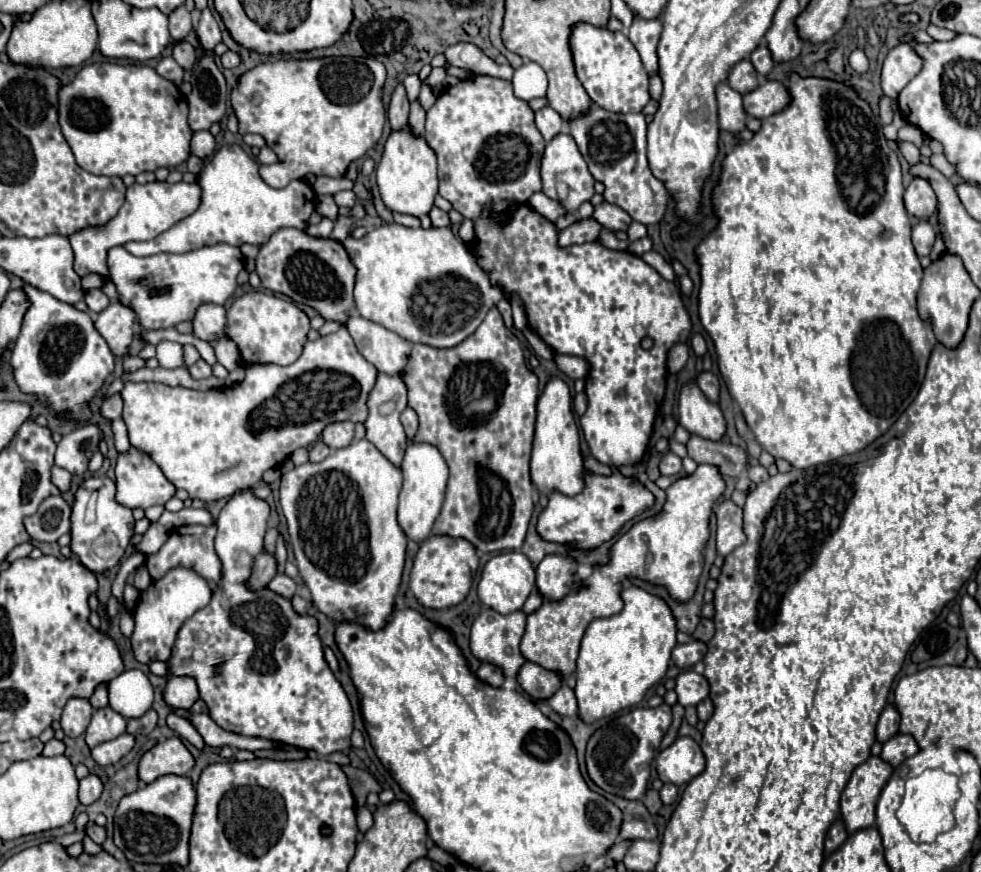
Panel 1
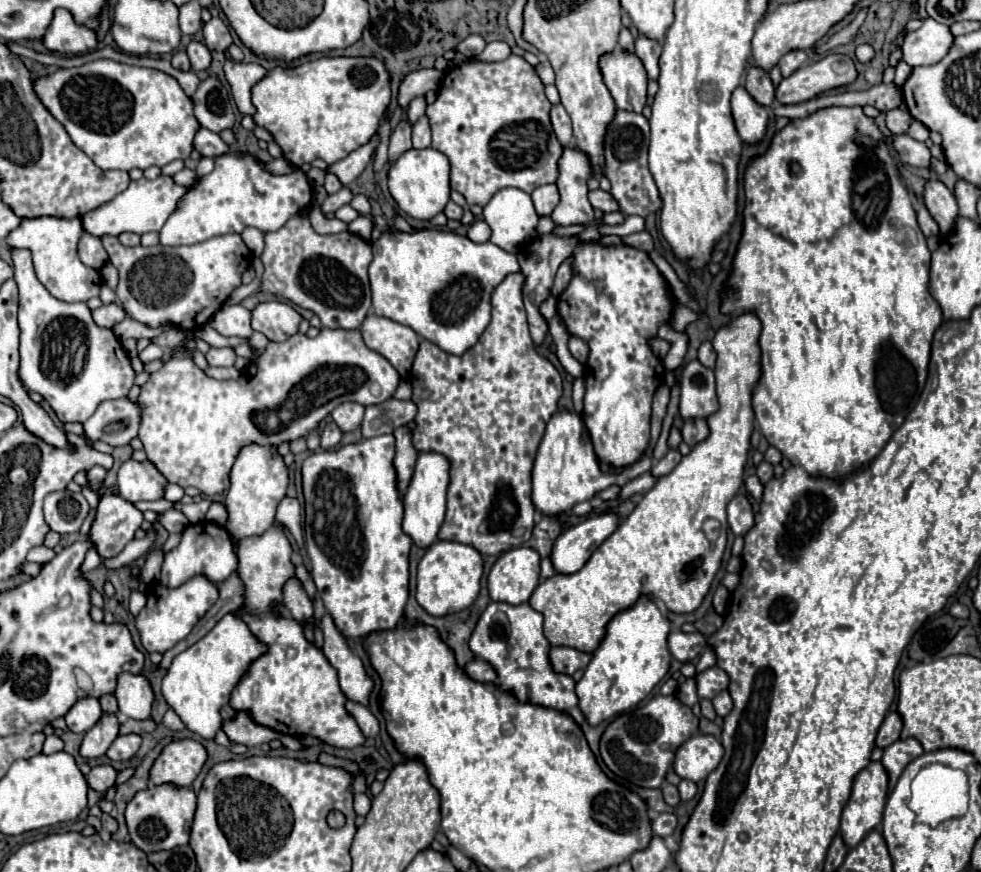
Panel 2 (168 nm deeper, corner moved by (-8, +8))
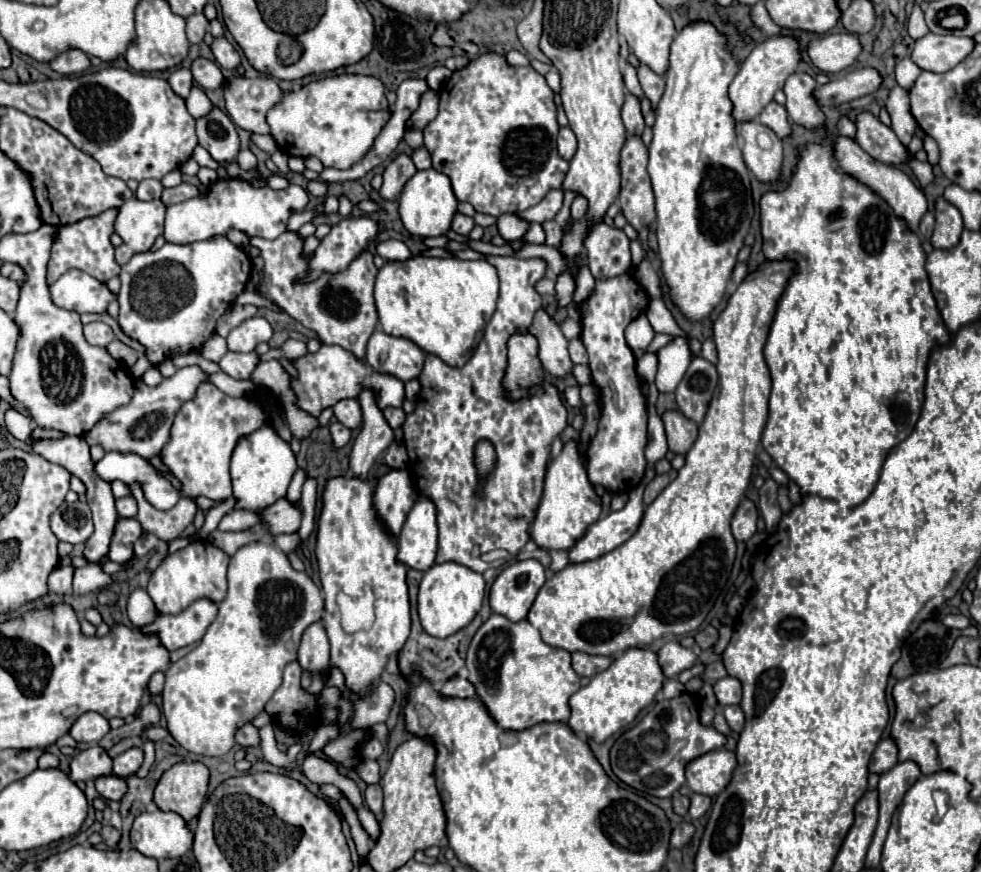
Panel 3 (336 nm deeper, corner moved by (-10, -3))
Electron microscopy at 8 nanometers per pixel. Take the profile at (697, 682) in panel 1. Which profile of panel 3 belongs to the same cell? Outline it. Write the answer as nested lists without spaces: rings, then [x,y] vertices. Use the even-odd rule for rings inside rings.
[[[723,677],[713,685],[719,705],[739,705],[741,703],[741,681],[735,677]]]

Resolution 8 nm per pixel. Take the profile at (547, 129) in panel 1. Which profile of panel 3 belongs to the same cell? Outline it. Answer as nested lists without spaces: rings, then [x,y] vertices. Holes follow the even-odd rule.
[[[561,127],[557,145],[559,145],[559,155],[561,155],[565,161],[571,161],[571,157],[573,157],[575,151],[577,151],[577,139],[575,139],[575,133],[573,133],[569,127]]]

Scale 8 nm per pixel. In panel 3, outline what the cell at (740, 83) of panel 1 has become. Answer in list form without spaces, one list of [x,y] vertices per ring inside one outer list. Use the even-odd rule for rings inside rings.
[[[771,101],[759,115],[759,121],[763,125],[767,125],[769,129],[773,129],[773,133],[779,137],[779,139],[785,139],[791,135],[791,121],[787,117],[787,111],[783,105]]]

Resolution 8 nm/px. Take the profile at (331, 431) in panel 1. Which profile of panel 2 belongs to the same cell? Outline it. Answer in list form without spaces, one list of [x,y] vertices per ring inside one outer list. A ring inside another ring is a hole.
[[[345,402],[345,404],[337,406],[331,412],[331,416],[333,416],[333,420],[335,420],[335,424],[339,426],[341,432],[353,432],[353,430],[357,430],[361,426],[363,412],[365,412],[365,408],[361,404]]]

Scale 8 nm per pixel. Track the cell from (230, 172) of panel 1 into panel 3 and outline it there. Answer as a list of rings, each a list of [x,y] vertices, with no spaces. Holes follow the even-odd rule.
[[[221,179],[209,187],[207,197],[195,197],[167,207],[165,239],[171,243],[193,243],[213,235],[225,235],[227,229],[239,229],[263,239],[277,239],[287,229],[291,211],[301,211],[307,203],[307,191],[299,185],[289,185],[287,191],[275,191],[269,187],[255,189],[243,179]]]

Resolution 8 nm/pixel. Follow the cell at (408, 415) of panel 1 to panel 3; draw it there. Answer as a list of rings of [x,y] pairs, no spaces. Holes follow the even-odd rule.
[[[389,407],[389,409],[383,409],[383,415],[385,415],[387,423],[389,423],[393,429],[401,427],[401,425],[403,425],[403,421],[405,421],[405,411],[403,411],[403,409]]]

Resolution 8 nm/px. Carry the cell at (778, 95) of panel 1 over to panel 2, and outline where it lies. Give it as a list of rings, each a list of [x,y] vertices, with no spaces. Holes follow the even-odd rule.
[[[829,54],[813,66],[801,66],[789,78],[783,78],[775,88],[775,102],[799,104],[819,92],[845,86],[857,78],[855,64],[849,56]]]

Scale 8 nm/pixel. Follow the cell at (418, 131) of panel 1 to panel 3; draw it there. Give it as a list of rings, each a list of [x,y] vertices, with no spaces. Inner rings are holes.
[[[421,147],[421,149],[417,149],[415,153],[413,153],[413,163],[415,163],[415,167],[419,169],[419,171],[423,171],[423,169],[429,169],[431,167],[431,155],[429,155],[429,151],[425,149],[425,147]]]

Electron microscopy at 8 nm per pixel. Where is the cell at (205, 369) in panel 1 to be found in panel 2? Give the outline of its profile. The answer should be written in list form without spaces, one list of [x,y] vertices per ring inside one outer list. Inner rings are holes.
[[[211,348],[207,354],[207,364],[209,366],[233,366],[235,362],[235,352],[231,348]]]

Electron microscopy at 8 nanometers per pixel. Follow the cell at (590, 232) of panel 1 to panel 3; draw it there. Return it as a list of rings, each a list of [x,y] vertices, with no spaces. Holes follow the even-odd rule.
[[[539,309],[533,319],[531,325],[533,335],[535,335],[535,325],[539,325],[537,339],[539,339],[539,359],[543,363],[543,369],[557,379],[571,375],[573,361],[569,359],[567,339],[561,333],[559,325],[545,313],[545,309]]]

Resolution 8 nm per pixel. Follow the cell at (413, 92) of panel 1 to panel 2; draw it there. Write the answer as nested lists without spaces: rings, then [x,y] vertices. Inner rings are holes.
[[[423,96],[413,98],[413,100],[409,102],[409,108],[407,108],[407,120],[409,120],[411,124],[415,124],[415,120],[425,114],[425,108],[427,108],[427,104],[425,104],[425,98],[423,98]]]

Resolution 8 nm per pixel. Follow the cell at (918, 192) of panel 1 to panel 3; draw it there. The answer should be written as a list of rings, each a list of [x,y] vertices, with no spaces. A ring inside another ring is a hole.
[[[943,197],[935,203],[935,231],[931,235],[931,245],[935,249],[951,249],[959,243],[961,231],[963,231],[963,219],[961,213],[947,203]]]

